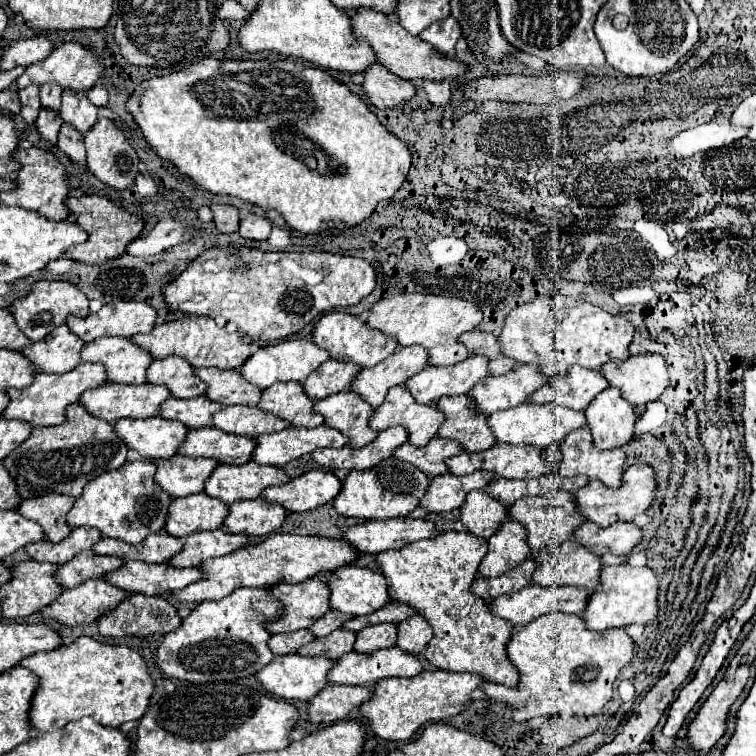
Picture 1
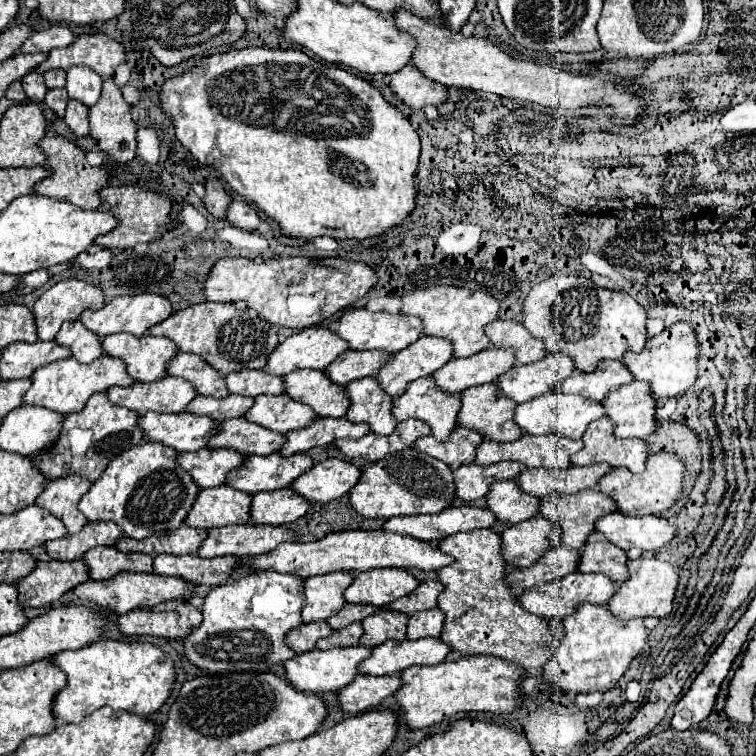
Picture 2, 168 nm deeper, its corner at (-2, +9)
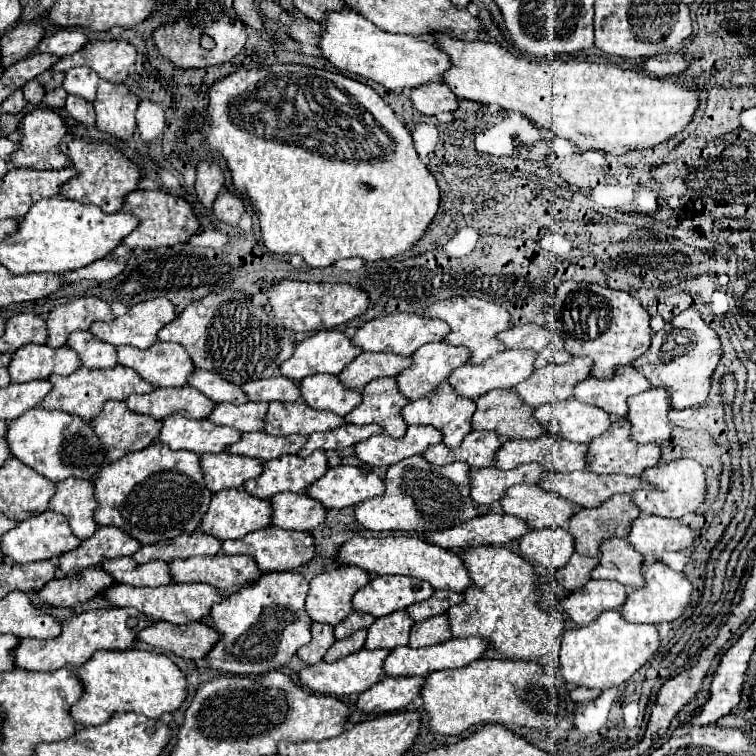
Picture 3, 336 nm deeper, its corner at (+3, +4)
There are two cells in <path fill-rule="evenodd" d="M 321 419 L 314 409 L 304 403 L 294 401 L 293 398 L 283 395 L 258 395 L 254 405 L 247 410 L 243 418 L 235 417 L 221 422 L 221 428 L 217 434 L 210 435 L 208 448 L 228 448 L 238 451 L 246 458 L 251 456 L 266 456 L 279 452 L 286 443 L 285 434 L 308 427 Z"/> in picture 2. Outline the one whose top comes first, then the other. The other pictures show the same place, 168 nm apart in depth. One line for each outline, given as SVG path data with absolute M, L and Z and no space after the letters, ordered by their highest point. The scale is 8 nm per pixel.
M258 395L243 419L275 433L287 434L321 419L314 409L283 395Z
M235 417L221 422L219 432L210 435L207 446L214 449L234 449L248 458L277 453L286 440L285 434L275 433L261 425Z

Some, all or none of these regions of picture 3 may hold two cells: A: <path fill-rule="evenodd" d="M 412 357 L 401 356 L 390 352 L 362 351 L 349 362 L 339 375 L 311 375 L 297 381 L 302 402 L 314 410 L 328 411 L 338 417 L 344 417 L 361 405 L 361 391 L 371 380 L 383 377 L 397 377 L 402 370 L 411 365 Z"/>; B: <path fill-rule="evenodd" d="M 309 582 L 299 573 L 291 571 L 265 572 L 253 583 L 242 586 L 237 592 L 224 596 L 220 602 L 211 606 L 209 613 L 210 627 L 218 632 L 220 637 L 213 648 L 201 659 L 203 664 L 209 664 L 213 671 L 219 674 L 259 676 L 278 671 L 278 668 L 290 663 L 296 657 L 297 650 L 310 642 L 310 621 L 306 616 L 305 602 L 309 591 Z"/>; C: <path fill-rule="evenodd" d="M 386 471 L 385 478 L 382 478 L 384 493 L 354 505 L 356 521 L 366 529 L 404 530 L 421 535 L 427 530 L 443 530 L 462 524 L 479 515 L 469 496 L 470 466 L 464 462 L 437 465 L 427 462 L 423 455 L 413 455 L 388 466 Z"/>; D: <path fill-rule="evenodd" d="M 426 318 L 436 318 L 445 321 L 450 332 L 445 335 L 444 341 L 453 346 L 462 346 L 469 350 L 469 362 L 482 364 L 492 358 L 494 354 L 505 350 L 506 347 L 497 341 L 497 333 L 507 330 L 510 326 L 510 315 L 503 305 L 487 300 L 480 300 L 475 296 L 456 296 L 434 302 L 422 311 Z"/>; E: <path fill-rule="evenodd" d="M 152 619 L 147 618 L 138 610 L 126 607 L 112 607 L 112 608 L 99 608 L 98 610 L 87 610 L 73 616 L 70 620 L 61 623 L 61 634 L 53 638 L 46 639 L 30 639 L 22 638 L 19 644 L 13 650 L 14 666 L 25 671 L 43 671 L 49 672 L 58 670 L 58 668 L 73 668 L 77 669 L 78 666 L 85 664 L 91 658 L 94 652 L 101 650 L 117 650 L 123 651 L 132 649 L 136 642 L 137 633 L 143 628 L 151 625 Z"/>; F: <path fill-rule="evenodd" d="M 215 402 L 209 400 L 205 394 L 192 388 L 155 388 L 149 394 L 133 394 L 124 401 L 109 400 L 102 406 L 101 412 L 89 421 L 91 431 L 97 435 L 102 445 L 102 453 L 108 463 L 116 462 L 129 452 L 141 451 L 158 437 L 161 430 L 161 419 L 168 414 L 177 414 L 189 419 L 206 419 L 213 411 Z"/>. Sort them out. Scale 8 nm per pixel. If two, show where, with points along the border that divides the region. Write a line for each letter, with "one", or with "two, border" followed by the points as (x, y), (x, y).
A: two, border (337, 376), (337, 380), (346, 388), (360, 391)
B: one
C: one
D: one
E: one
F: two, border (124, 401), (123, 403), (129, 409), (137, 413), (151, 415), (160, 420)

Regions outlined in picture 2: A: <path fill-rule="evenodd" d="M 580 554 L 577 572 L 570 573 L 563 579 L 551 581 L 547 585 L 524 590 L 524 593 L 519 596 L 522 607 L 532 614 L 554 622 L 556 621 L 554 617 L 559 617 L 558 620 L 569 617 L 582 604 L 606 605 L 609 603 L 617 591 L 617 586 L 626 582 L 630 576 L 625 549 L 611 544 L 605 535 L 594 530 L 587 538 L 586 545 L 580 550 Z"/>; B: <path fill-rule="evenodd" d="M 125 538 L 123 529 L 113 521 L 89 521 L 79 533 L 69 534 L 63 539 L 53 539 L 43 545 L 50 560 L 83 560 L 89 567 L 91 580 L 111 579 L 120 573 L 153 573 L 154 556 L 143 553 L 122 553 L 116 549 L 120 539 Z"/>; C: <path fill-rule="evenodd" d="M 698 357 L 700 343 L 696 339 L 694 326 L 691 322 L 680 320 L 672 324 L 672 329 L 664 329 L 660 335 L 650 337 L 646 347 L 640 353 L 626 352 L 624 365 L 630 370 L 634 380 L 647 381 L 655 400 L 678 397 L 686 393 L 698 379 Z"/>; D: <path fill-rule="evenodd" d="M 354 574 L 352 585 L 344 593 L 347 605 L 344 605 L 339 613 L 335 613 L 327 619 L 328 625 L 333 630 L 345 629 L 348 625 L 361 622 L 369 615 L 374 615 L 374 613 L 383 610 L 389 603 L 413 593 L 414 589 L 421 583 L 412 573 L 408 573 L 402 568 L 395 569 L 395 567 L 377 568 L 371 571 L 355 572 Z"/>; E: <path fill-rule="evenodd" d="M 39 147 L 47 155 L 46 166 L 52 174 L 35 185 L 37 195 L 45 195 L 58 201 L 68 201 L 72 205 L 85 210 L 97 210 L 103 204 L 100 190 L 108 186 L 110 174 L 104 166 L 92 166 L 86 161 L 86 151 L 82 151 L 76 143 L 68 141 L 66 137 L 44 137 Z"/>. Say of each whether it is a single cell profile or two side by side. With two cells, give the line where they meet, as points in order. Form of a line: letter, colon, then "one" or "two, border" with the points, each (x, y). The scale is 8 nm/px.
A: two, border (577, 572), (599, 572), (605, 574), (618, 584)
B: two, border (114, 546), (98, 545), (91, 548), (82, 557), (83, 559)
C: one
D: two, border (347, 603), (372, 604), (381, 609)
E: one

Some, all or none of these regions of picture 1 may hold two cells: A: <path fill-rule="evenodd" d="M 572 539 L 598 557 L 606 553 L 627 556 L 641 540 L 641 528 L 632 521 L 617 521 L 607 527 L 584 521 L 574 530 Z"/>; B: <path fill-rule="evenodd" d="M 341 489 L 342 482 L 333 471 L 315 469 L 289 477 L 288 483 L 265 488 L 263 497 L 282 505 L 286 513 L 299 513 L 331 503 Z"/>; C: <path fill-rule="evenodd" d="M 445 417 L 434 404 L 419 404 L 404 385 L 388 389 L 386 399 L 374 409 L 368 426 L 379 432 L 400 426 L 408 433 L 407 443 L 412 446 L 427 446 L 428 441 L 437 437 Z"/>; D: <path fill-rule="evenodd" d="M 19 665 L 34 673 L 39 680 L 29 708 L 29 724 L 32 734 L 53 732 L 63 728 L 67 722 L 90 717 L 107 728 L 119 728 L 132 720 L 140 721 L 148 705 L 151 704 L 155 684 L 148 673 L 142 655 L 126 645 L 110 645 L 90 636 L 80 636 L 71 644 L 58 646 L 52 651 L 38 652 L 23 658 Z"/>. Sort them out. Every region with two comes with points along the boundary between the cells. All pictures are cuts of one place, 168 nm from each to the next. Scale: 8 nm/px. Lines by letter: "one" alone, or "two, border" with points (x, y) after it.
A: one
B: one
C: one
D: one

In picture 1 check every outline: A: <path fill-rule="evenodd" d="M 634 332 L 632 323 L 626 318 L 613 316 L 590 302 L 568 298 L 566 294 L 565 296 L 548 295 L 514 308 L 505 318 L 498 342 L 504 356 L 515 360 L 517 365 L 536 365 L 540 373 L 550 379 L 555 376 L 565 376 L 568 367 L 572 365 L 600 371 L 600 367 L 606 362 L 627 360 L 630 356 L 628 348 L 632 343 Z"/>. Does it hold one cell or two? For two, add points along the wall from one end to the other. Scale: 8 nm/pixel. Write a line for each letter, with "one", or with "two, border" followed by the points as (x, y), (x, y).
A: one

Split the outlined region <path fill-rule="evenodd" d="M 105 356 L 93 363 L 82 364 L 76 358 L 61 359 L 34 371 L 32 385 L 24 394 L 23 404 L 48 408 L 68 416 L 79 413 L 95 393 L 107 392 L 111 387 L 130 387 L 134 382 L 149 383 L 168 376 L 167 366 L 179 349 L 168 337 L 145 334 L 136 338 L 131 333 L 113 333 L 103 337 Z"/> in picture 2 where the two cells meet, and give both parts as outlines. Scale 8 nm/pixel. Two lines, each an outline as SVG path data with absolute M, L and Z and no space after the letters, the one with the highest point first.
M113 333L103 337L105 354L122 359L135 382L149 383L168 376L167 366L179 349L168 337L145 334L136 338L131 333Z
M105 354L90 364L82 364L76 358L61 359L34 371L32 385L24 394L23 404L48 408L68 416L79 413L95 393L107 392L111 387L130 387L135 379L128 374L126 363Z

